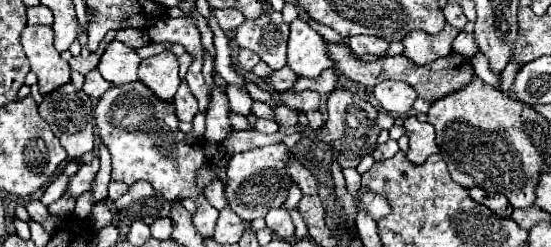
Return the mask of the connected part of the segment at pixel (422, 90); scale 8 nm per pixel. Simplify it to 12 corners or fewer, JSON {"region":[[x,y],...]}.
{"region":[[328,44],[334,68],[362,86],[402,80],[432,102],[476,78],[456,52],[426,66],[406,56],[376,62]]}

